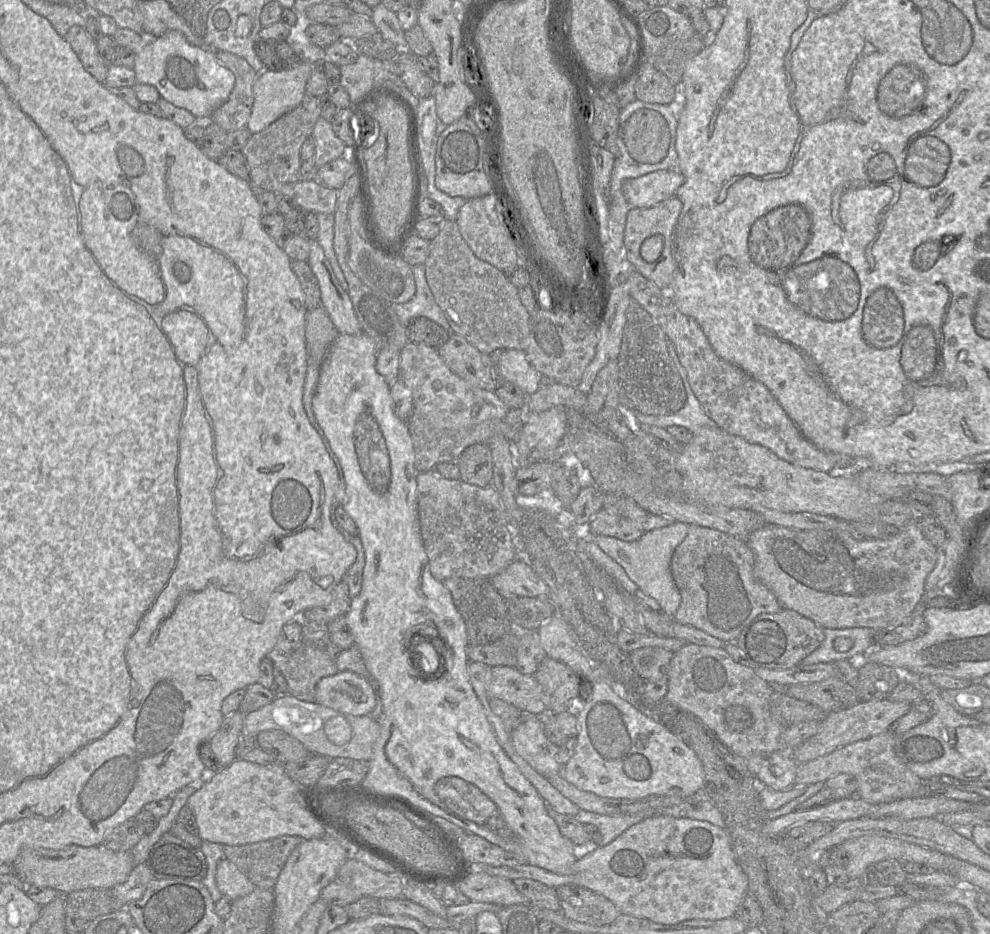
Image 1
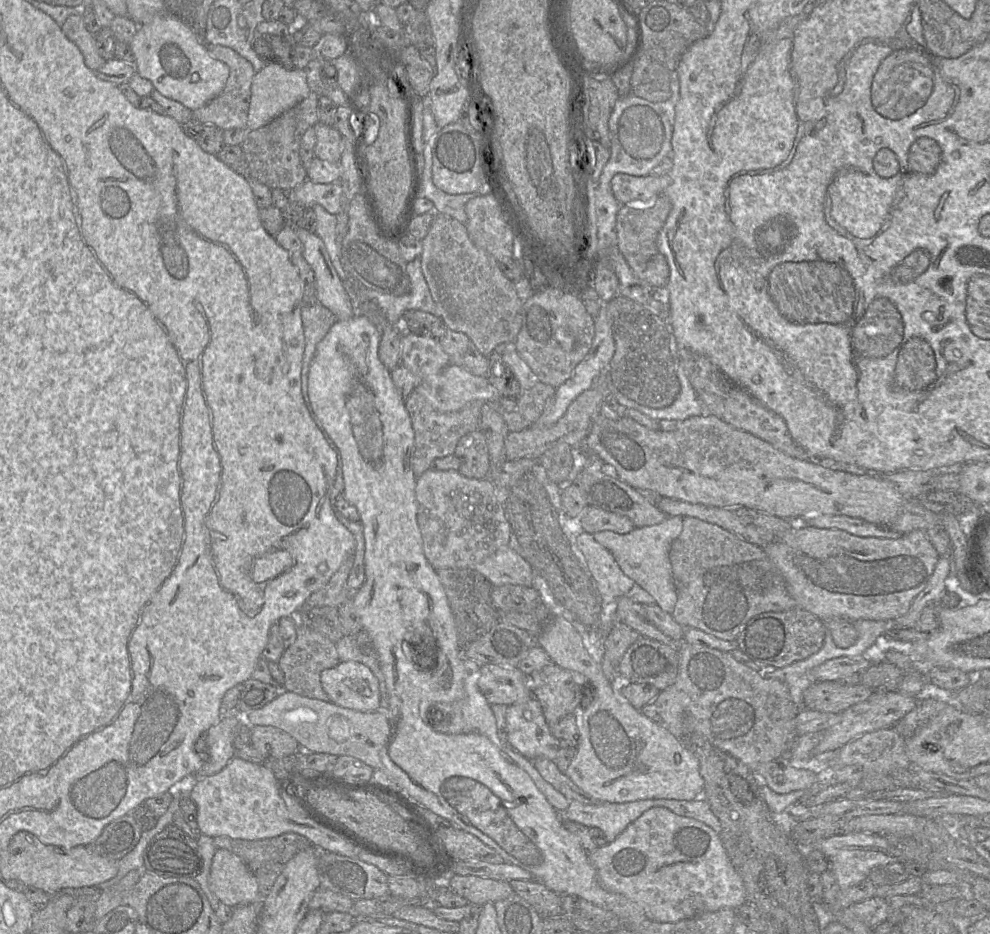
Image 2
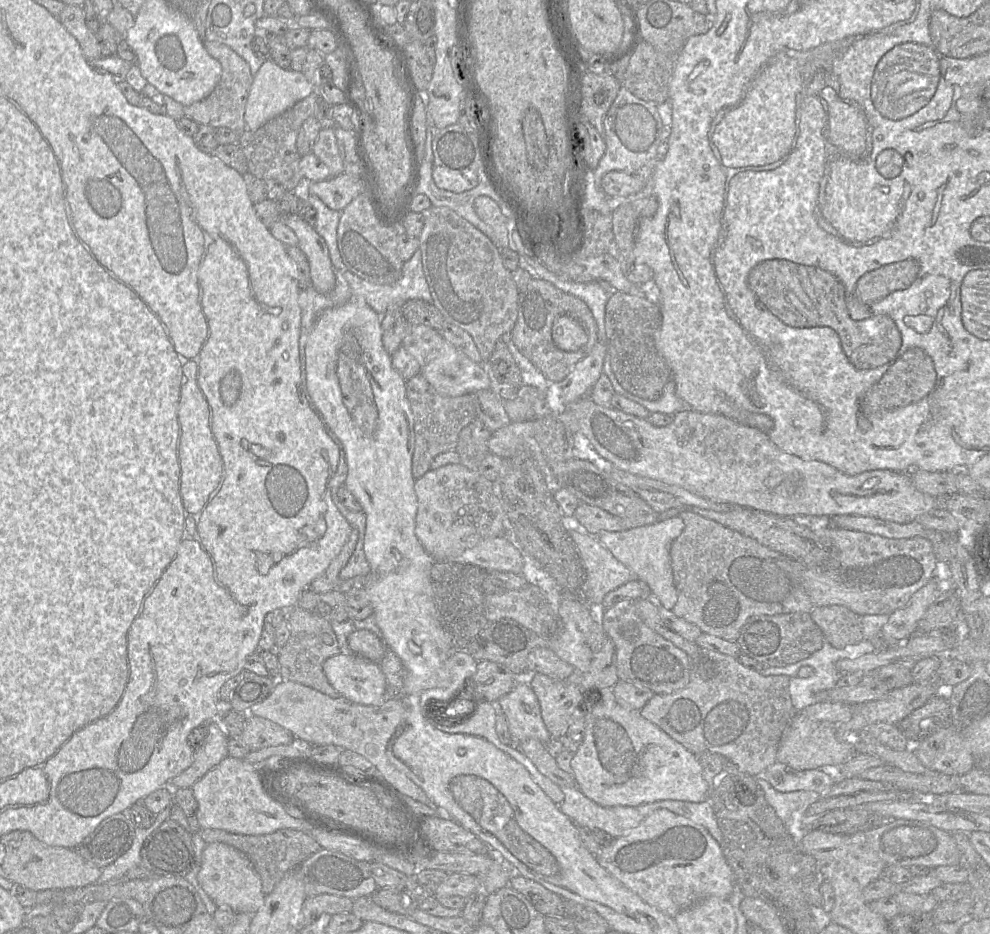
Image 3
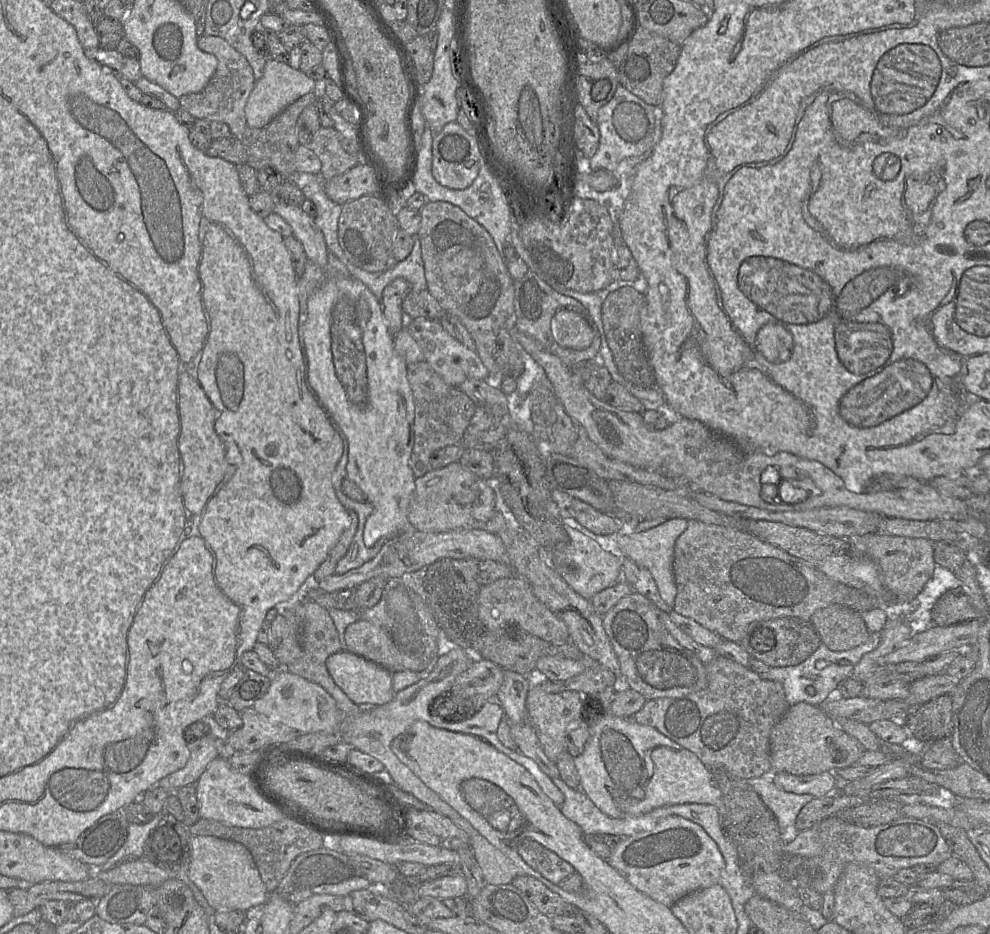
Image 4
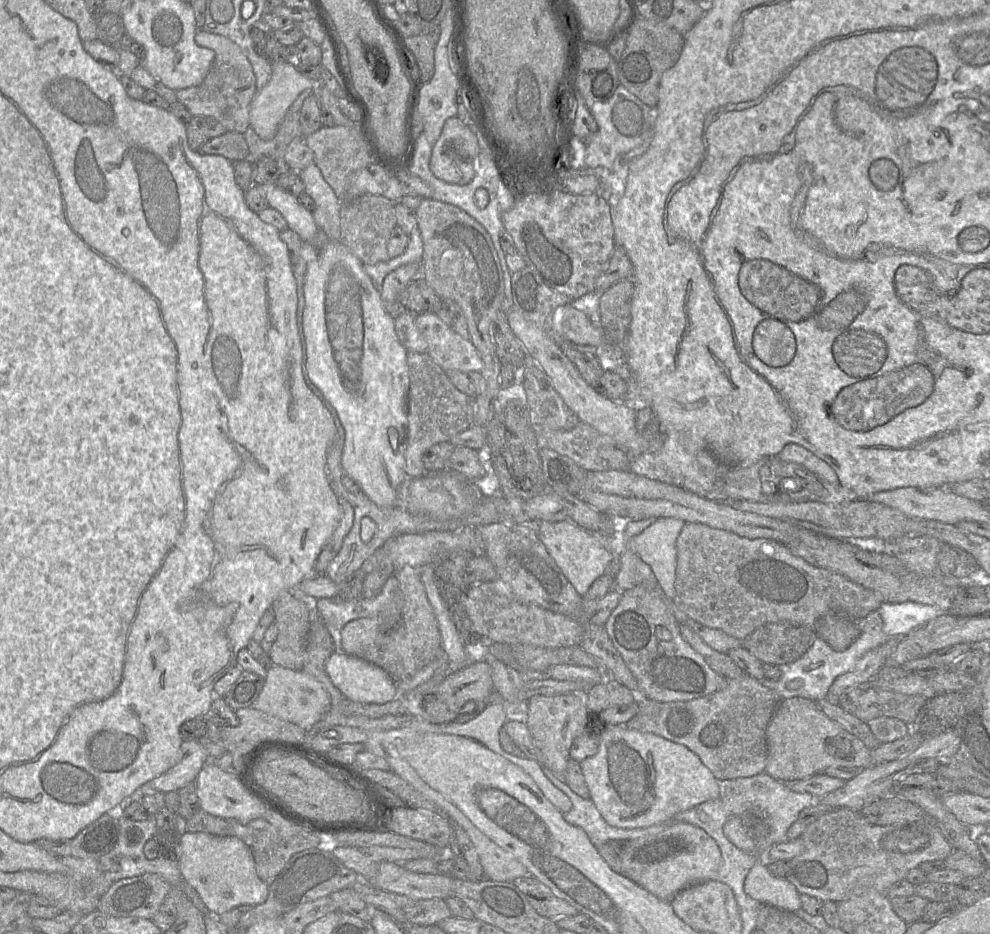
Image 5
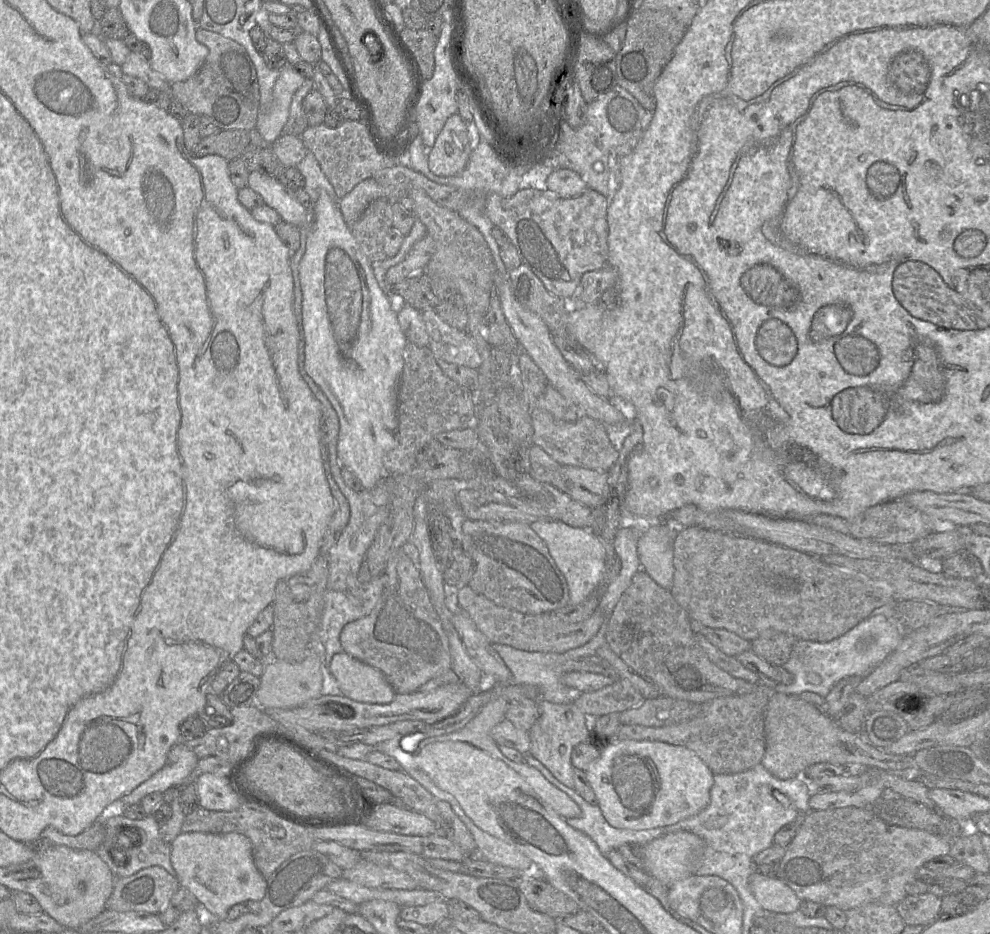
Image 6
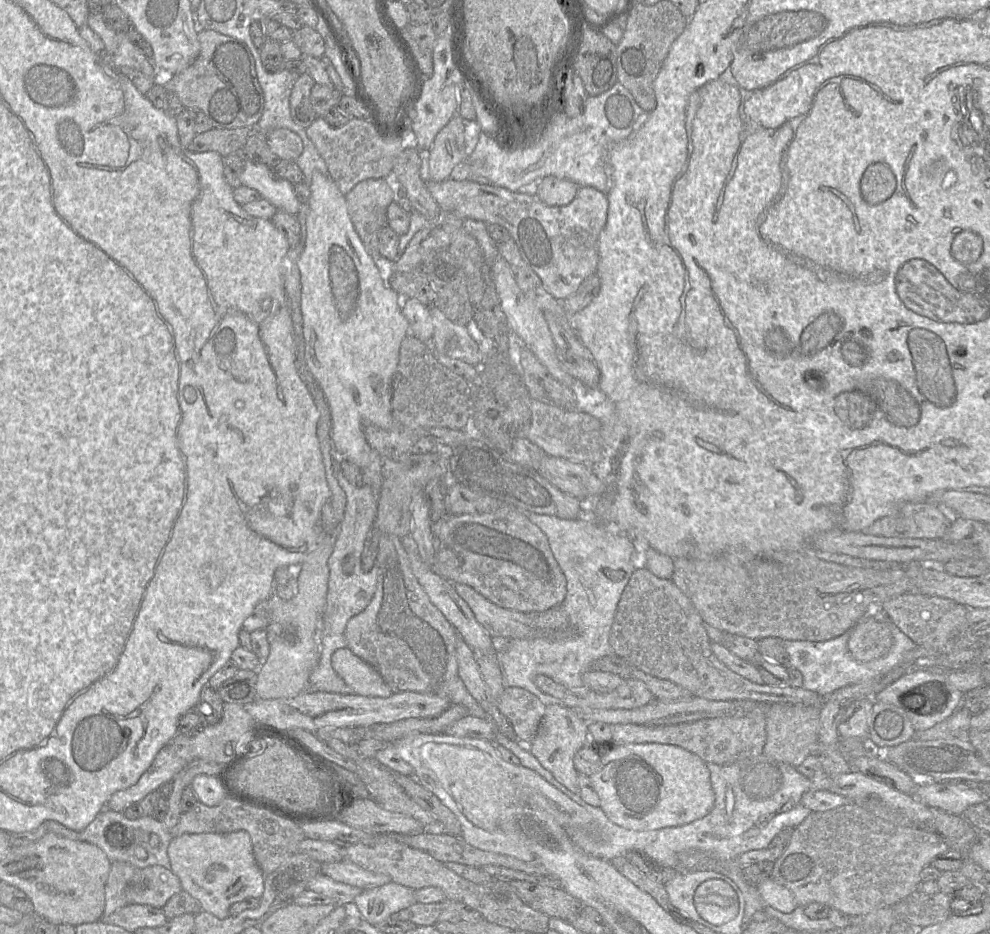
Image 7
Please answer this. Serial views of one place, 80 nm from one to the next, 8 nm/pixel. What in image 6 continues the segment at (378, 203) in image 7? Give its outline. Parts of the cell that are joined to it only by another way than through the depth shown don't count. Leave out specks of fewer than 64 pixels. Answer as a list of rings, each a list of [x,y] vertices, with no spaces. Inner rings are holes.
[[[367,178],[339,199],[339,209],[348,227],[361,216],[372,201],[380,197],[386,197],[383,187],[374,178]]]

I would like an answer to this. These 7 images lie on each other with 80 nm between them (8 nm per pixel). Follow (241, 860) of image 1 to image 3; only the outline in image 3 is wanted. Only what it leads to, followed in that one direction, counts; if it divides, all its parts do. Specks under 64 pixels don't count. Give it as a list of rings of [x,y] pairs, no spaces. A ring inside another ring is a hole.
[[[200,827],[200,830],[195,833],[199,833],[206,844],[222,842],[243,852],[259,874],[265,895],[272,892],[275,885],[288,871],[296,868],[305,858],[321,849],[318,842],[310,835],[299,830],[287,828],[263,835],[244,835],[222,829]]]

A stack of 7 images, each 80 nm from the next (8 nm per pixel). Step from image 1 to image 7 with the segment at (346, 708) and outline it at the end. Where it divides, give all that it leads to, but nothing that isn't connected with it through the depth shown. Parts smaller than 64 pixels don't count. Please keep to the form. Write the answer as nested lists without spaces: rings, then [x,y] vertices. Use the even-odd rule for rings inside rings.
[[[348,648],[335,651],[331,659],[334,671],[360,696],[389,697],[392,690],[379,672]]]

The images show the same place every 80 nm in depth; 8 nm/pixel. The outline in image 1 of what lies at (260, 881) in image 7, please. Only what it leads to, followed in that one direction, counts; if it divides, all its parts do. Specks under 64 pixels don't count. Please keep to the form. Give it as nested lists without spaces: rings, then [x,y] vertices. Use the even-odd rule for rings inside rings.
[[[223,858],[218,862],[215,879],[217,888],[221,894],[232,900],[251,893],[256,887],[248,877],[227,858]]]

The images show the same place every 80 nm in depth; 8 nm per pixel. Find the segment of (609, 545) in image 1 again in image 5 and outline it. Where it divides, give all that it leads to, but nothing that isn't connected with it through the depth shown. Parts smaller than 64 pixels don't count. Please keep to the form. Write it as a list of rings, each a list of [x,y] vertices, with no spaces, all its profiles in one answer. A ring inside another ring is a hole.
[[[658,518],[628,542],[628,547],[650,566],[665,597],[670,601],[675,597],[676,541],[685,524],[676,518]]]

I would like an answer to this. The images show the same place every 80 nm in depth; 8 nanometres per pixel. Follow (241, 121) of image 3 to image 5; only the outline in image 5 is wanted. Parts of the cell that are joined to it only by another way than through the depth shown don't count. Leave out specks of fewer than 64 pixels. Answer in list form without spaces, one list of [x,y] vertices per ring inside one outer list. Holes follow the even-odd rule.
[[[197,30],[195,42],[198,46],[212,49],[214,61],[203,82],[198,86],[176,90],[176,97],[193,116],[214,118],[227,131],[244,134],[250,126],[250,104],[256,94],[256,77],[253,67],[240,47],[230,39]]]

